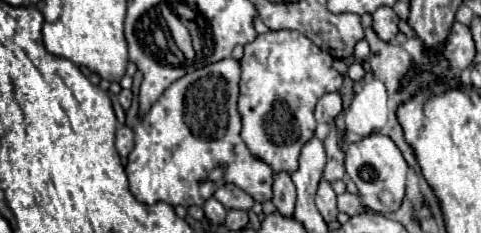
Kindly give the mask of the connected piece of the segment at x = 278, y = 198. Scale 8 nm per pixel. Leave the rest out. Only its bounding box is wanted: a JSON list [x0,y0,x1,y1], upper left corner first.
[273,173,295,217]

